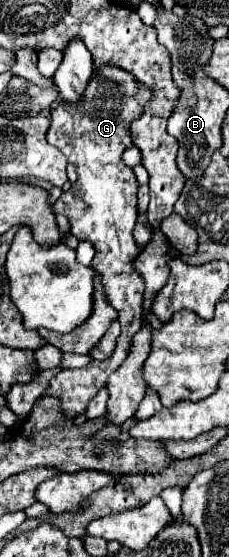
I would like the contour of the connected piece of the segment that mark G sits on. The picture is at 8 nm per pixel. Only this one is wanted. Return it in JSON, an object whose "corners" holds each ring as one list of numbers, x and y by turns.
{"corners":[[108,63,100,65,100,69,94,71,78,103,60,101,60,105,50,113,50,129,46,133,48,143,58,147,68,157,68,161,78,167,78,181,54,203,54,213,68,217,74,237,94,243,96,257,92,261,92,267,102,275,104,293,110,305,118,311,118,321,122,325,116,349,108,359,92,361,82,369,64,369,50,381,46,395,58,395,64,411,70,417,86,411,88,401,106,385,108,375,116,371,124,361,132,335,142,325,144,281,132,267,134,257,140,253,140,247,136,245,136,239,132,235,138,219,138,181,134,171,122,161,122,155,132,147,132,121,144,113,150,101,152,89,140,85,140,81,136,81,136,77,122,67]]}

